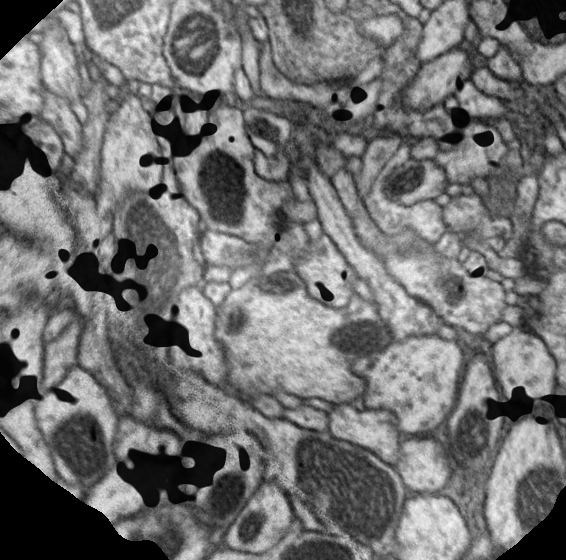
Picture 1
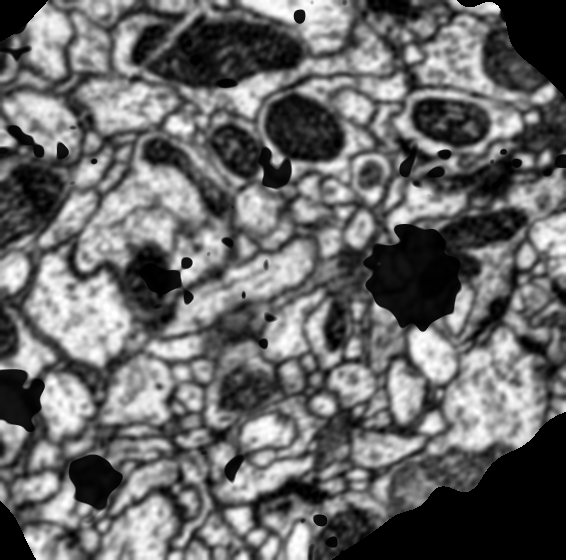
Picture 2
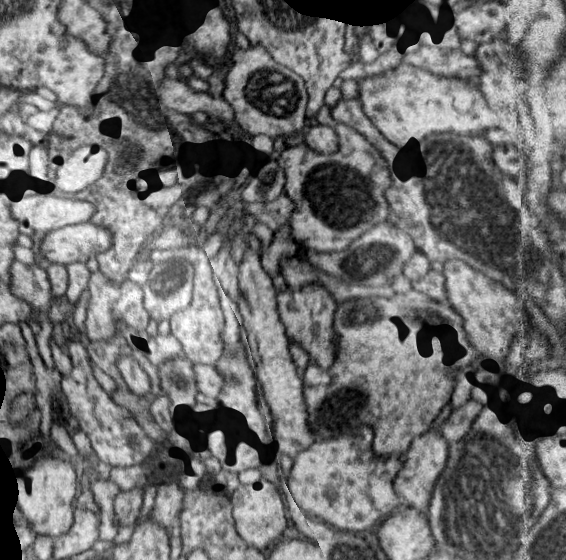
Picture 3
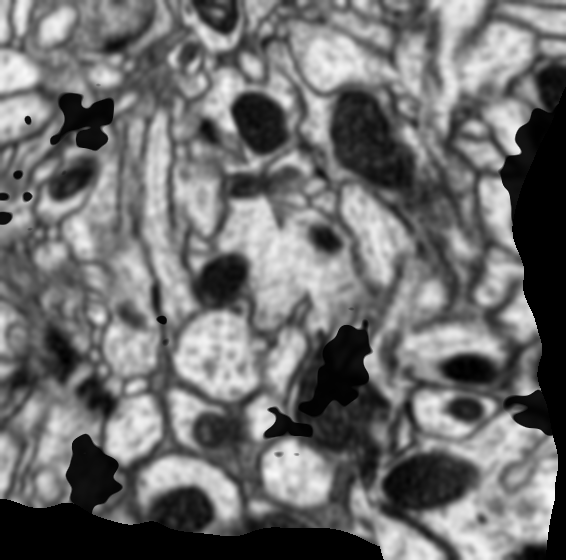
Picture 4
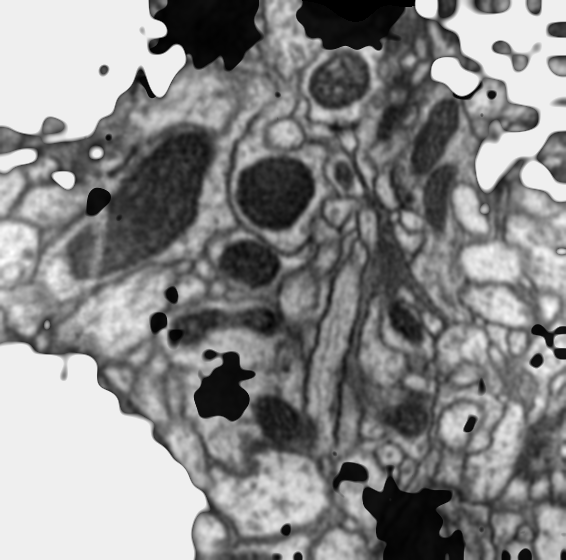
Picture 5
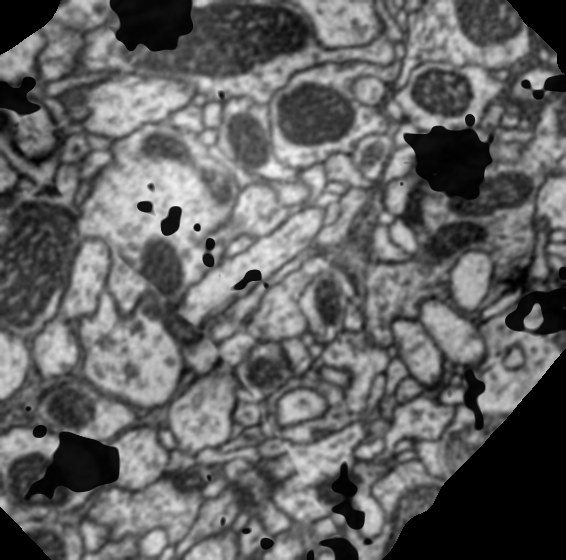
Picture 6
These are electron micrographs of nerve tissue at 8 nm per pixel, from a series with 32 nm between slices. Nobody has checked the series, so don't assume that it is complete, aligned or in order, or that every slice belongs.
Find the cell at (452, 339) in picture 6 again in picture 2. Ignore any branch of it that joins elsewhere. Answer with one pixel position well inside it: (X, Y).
(435, 358)

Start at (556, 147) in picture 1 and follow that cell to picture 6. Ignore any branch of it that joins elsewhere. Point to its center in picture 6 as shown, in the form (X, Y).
(365, 453)

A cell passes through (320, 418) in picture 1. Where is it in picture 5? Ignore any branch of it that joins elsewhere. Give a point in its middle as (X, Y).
(147, 402)

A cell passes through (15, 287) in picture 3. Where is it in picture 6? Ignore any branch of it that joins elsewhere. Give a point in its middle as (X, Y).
(423, 419)

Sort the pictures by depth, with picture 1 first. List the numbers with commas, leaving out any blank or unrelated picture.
1, 4, 3, 6, 5, 2

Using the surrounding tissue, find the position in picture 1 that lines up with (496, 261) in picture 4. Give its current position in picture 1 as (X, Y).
(133, 428)

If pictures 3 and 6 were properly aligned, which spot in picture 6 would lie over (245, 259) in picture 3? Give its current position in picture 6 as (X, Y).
(325, 215)

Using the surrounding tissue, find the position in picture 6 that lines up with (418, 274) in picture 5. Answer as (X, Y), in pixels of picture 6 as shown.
(371, 275)

